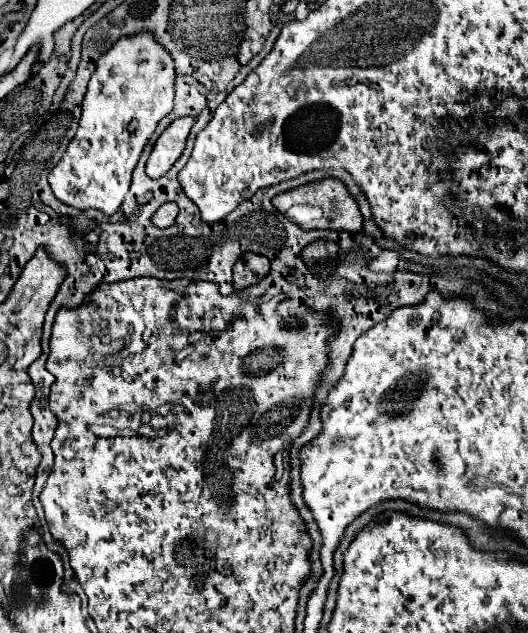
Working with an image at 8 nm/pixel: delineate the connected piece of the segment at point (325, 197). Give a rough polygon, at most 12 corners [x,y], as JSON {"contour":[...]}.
{"contour":[[336,179],[280,193],[282,215],[296,203],[320,207],[324,229],[362,231],[362,215]]}

